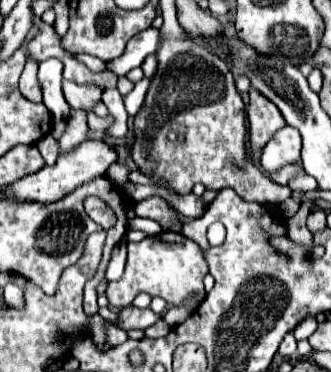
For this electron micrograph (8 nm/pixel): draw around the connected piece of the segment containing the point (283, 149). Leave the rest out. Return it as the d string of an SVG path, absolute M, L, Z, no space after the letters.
M285 126L277 130L277 134L273 134L273 138L263 148L261 166L267 172L275 172L285 164L299 162L299 152L301 152L301 134L297 134L295 128Z

